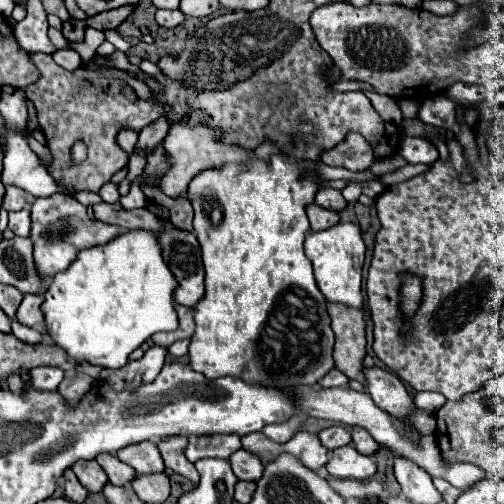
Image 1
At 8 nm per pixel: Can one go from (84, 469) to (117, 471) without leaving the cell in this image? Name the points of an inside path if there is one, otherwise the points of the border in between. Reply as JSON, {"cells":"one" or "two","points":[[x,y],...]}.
{"cells":"two","points":[[95,459],[97,461],[97,464],[99,464],[99,466],[107,473],[108,483]]}

